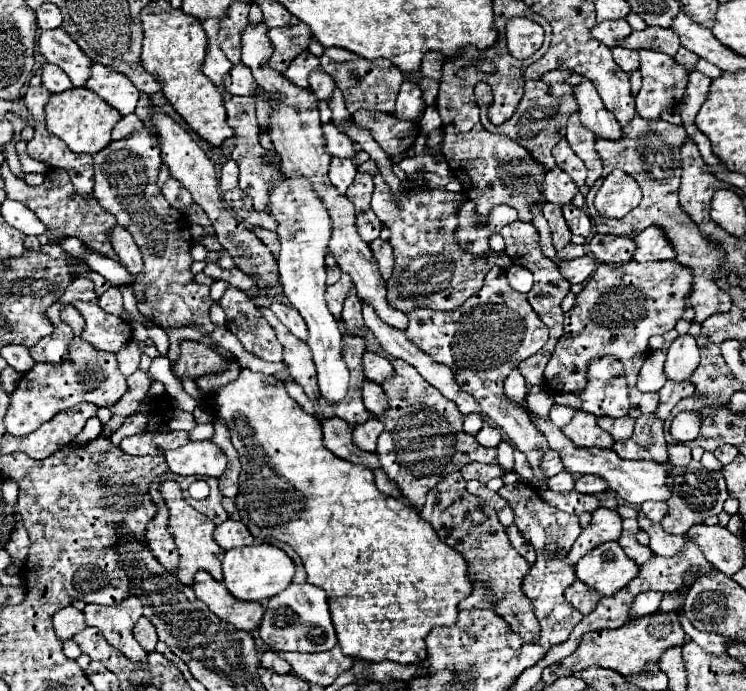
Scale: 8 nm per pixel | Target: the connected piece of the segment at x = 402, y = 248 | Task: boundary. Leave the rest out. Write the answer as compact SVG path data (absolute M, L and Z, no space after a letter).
M381 174L375 178L375 192L371 208L377 218L391 230L391 246L395 252L393 278L387 282L387 300L391 306L409 314L415 308L431 310L457 310L469 296L481 286L485 274L493 268L511 266L511 258L505 252L487 252L475 256L465 252L457 238L457 214L467 200L465 194L453 194L445 188L407 188L401 196L391 196L391 188Z

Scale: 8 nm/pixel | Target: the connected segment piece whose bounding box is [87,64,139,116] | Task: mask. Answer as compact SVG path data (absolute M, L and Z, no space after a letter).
M93 64L87 88L91 88L95 94L99 94L111 108L119 110L121 116L131 114L139 100L139 90L131 84L131 80L127 80L123 74L117 74L115 70L111 70L107 66L99 66L99 64Z

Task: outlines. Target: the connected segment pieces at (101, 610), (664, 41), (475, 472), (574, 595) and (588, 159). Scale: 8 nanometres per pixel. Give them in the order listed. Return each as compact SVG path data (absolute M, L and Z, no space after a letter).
M129 596L129 600L123 600L121 604L113 606L101 606L101 604L85 606L87 626L99 628L105 640L131 662L147 662L147 652L139 648L131 632L141 616L143 616L143 606L137 596Z
M651 26L643 32L633 32L627 40L621 44L627 50L657 50L667 56L675 56L679 50L679 38L669 28Z
M467 464L467 468L461 468L461 474L465 480L479 480L481 484L487 484L491 478L501 478L503 470L497 464Z
M575 580L567 590L565 590L565 598L569 604L573 604L583 616L593 612L597 602L601 600L599 592L587 584L583 584L581 580Z
M571 114L567 120L567 134L565 134L569 146L573 148L573 152L585 162L587 170L589 170L589 178L587 178L587 186L591 188L599 178L601 178L601 160L599 154L595 152L595 136L581 124L579 114Z

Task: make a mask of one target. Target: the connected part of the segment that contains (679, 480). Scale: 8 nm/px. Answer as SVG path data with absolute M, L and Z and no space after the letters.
M691 460L687 466L671 466L667 474L667 484L675 484L671 488L671 498L667 500L667 514L663 518L663 530L671 534L685 534L691 526L703 524L705 518L717 516L723 510L723 502L729 498L723 474L719 470L705 470L701 462Z

